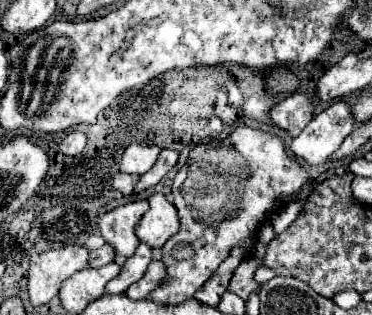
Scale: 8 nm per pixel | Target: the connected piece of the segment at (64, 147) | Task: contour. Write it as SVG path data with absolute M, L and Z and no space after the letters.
M70 131L66 137L60 141L60 151L64 155L80 155L86 147L86 135L82 131Z

